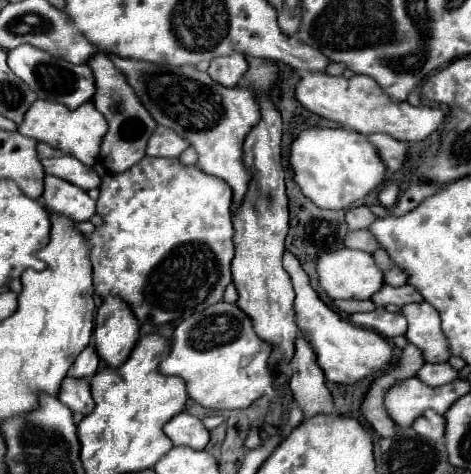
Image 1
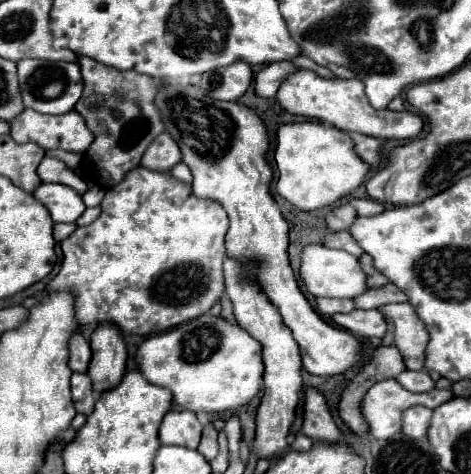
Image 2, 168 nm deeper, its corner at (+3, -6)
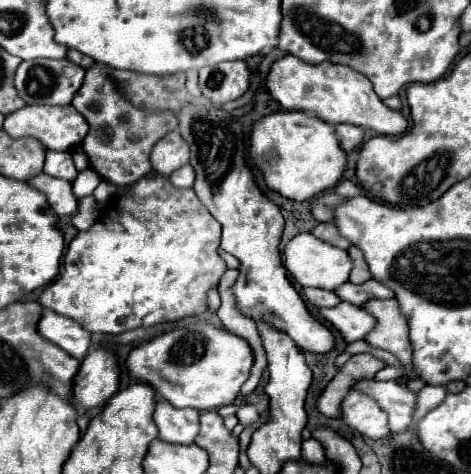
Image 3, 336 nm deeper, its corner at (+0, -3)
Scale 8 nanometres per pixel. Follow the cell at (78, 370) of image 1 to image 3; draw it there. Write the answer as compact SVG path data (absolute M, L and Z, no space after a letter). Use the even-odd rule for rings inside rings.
M48 309L44 311L38 323L38 331L40 335L44 335L44 339L52 341L54 345L58 345L60 349L74 355L80 361L88 355L88 349L92 345L92 335L86 329L82 329L74 319L68 319Z

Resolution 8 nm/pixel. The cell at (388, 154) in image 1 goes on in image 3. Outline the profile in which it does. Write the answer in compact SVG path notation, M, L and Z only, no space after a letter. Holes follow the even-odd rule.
M336 125L336 133L342 139L342 147L346 153L358 151L358 147L364 143L364 129L356 125Z

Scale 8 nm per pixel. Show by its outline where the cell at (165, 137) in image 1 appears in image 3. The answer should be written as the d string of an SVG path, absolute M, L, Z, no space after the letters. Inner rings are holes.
M170 131L170 135L164 135L152 149L150 163L152 169L160 175L170 175L182 165L188 163L188 147L178 131Z

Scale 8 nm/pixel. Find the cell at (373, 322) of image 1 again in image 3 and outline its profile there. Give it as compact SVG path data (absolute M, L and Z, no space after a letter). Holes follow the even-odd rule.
M346 301L332 309L320 309L320 313L342 333L346 343L364 339L376 327L376 319L366 309L354 307Z

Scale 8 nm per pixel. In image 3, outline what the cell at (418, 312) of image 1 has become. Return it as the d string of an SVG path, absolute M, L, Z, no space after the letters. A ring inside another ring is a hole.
M372 299L364 305L366 311L370 311L378 325L370 335L366 335L366 341L372 347L380 347L390 351L404 367L410 367L412 359L412 347L410 347L410 329L406 323L406 317L400 311L400 305L396 299Z

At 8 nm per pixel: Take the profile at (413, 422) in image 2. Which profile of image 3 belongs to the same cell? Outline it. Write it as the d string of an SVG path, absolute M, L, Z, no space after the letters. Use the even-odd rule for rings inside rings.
M360 381L356 389L372 395L378 405L388 413L392 433L402 433L412 425L412 413L416 409L416 391L410 391L398 381Z

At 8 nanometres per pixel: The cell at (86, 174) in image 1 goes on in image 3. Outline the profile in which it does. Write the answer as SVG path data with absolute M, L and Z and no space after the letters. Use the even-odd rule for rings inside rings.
M46 151L46 163L44 163L44 173L52 177L60 177L66 181L74 181L78 175L72 155L66 151Z

